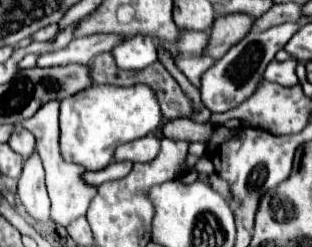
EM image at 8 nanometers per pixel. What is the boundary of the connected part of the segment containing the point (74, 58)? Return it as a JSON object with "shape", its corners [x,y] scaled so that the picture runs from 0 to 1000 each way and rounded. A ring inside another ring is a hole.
{"shape":[[[298,138],[228,162],[208,194],[183,211],[138,219],[119,251],[119,267],[208,267],[208,259],[285,259],[311,219],[362,202],[369,178],[381,178],[394,154],[362,138]]]}

